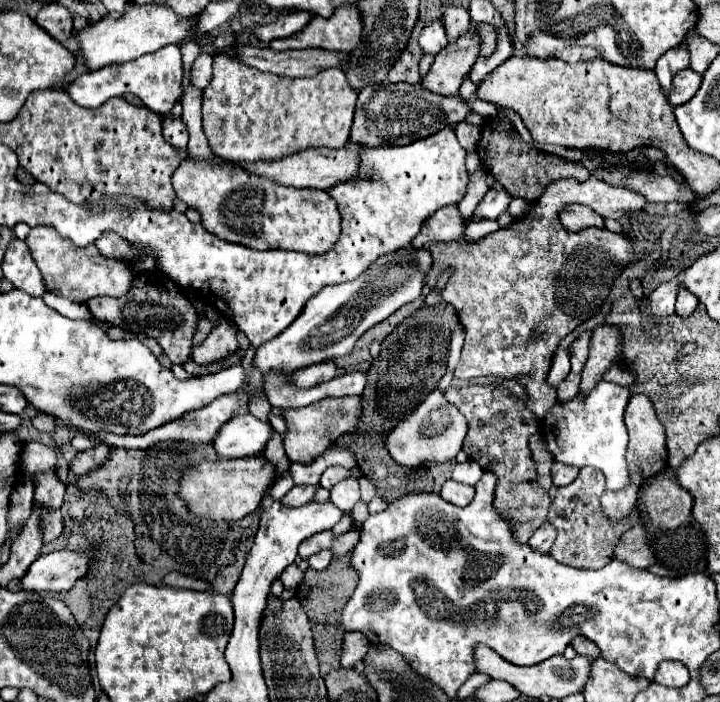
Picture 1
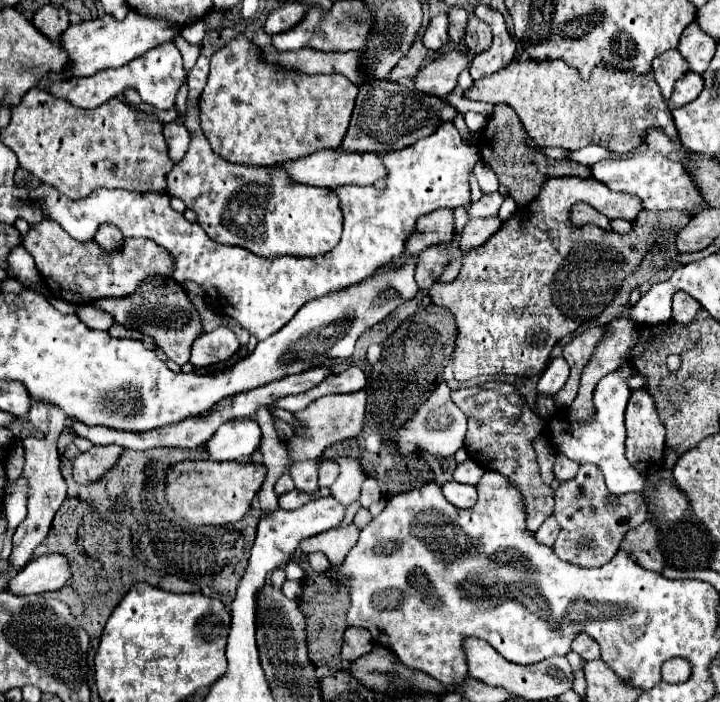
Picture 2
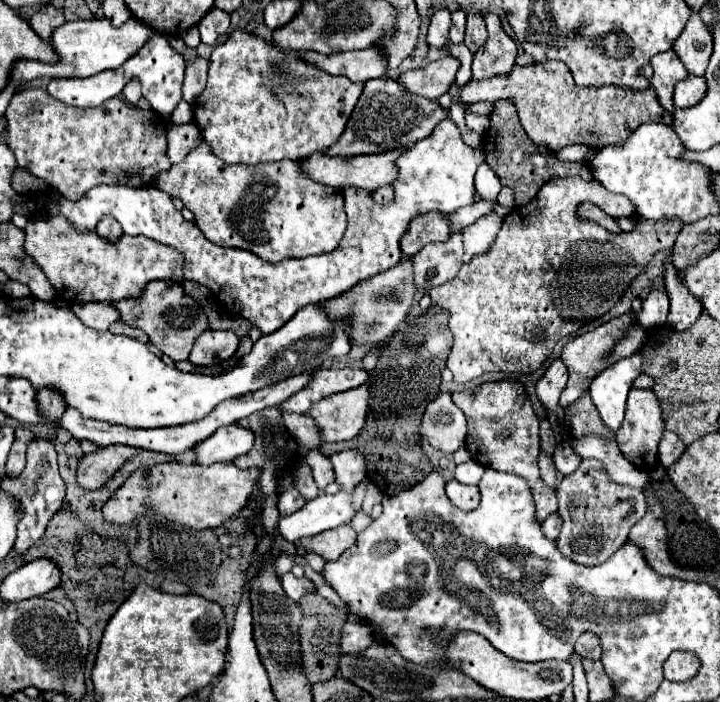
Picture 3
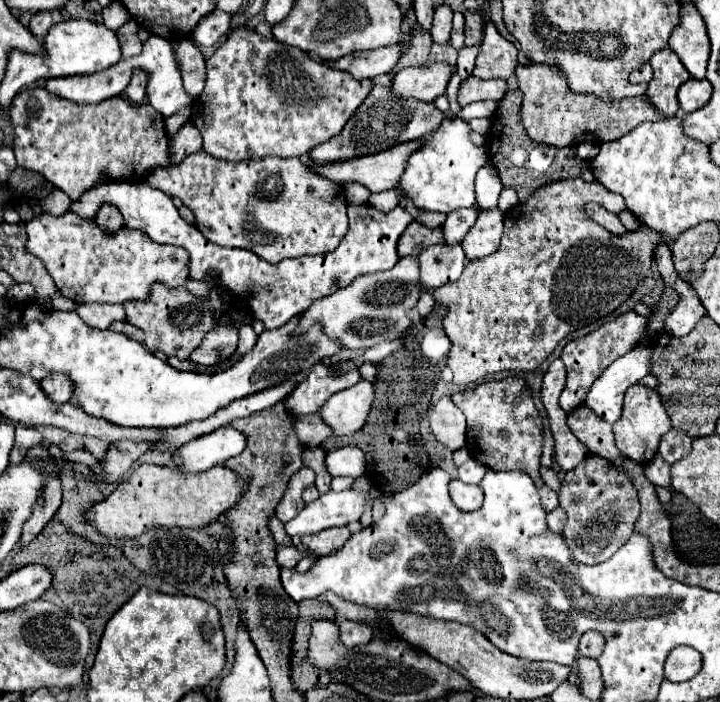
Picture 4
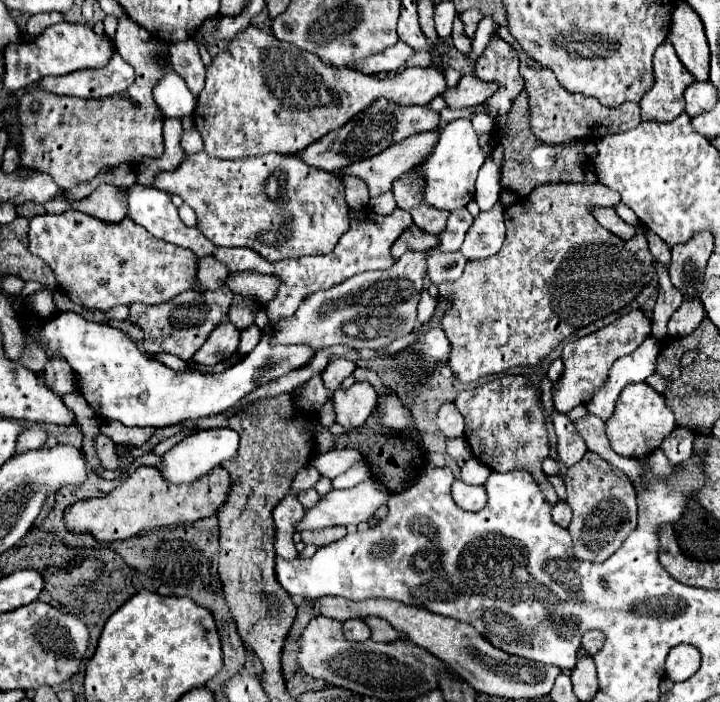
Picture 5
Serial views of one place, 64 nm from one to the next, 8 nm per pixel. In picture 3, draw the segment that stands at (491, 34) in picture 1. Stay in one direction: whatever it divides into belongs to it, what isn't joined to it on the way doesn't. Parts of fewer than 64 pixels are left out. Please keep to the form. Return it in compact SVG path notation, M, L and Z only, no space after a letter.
M470 12L466 18L468 18L468 22L466 22L466 40L464 40L464 44L466 44L472 52L476 52L478 48L484 46L486 38L488 38L488 34L486 34L486 24L484 24L484 18L482 18L480 14L472 14L472 12Z

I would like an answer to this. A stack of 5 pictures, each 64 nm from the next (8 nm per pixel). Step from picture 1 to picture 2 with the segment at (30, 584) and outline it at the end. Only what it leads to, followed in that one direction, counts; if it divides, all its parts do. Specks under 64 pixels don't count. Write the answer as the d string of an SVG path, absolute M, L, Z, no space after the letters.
M40 556L30 560L14 578L8 582L8 592L14 596L42 594L48 590L60 590L70 578L70 566L64 556Z

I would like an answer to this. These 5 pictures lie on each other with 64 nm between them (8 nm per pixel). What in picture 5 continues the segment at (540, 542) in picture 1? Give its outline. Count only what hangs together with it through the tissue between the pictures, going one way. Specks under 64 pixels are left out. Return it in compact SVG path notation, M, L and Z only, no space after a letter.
M558 500L554 510L552 510L552 518L556 520L556 524L566 528L570 524L570 520L572 520L572 508L568 508L568 504L564 500Z

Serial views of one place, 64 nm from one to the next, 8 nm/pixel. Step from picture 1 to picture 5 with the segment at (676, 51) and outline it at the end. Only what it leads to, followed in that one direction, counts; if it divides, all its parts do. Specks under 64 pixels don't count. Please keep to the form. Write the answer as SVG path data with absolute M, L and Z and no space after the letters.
M666 40L654 54L656 84L640 100L642 120L672 122L684 112L684 88L694 84L692 74L680 64L672 42Z

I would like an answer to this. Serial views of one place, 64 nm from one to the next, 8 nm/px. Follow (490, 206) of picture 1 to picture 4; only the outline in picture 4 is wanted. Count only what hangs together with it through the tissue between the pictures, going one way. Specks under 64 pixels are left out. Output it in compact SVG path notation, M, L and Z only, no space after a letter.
M458 208L450 212L442 228L446 240L444 244L460 244L468 234L468 230L472 228L472 224L476 222L476 216L478 216L476 208Z

